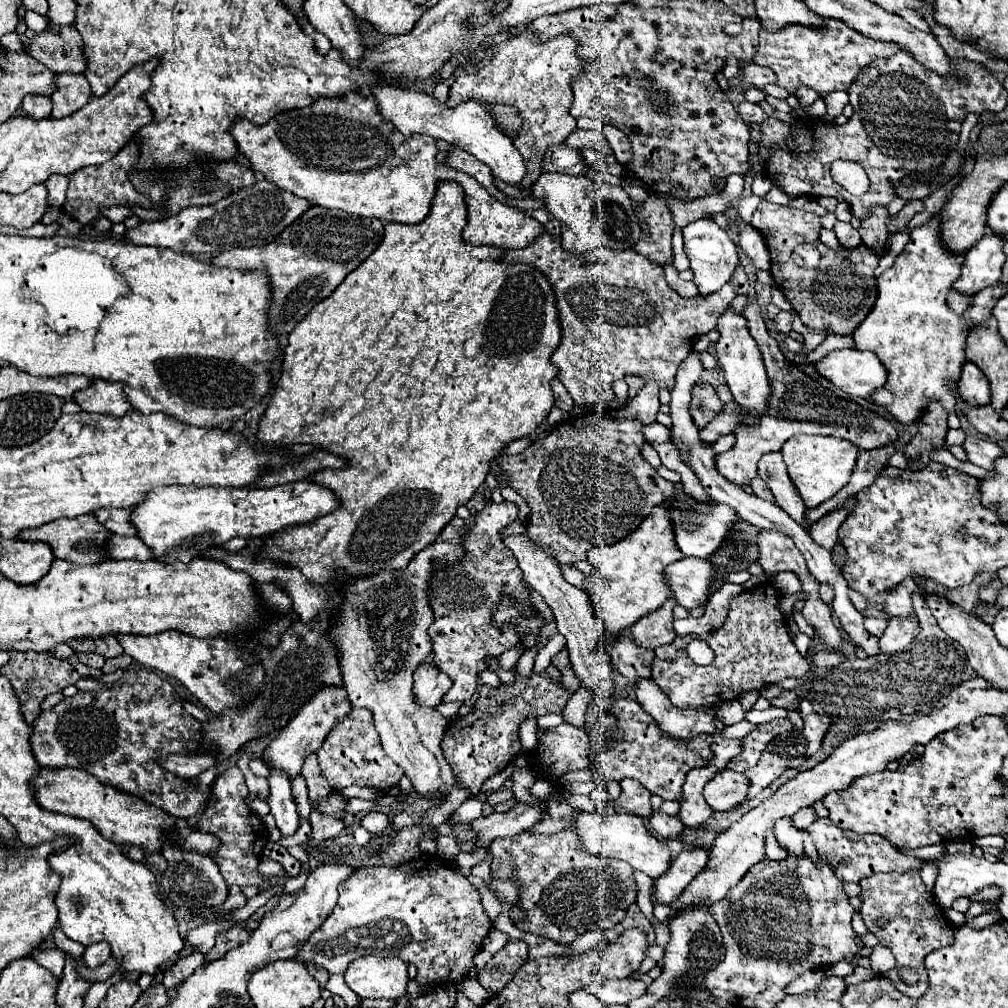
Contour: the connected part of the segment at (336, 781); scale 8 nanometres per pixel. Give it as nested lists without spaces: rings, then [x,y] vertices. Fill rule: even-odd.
[[[352,709],[348,719],[338,723],[332,733],[326,737],[324,745],[320,747],[318,761],[320,761],[320,771],[328,779],[330,787],[334,791],[340,791],[350,785],[360,785],[360,787],[374,787],[380,791],[388,791],[390,787],[398,785],[402,779],[402,769],[396,765],[382,749],[380,745],[380,735],[376,733],[376,727],[372,725],[372,712],[368,709]]]

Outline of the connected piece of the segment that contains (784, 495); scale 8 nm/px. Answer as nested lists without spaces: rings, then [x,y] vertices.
[[[770,453],[764,455],[758,463],[758,477],[770,487],[770,491],[774,493],[776,503],[800,525],[804,525],[804,529],[810,531],[810,523],[806,519],[808,507],[804,505],[798,489],[792,485],[792,479],[788,477],[784,459],[780,453]]]

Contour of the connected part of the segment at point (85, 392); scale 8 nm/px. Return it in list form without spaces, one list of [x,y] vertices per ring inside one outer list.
[[[94,381],[90,387],[74,393],[72,399],[88,413],[106,413],[112,417],[122,417],[132,407],[124,397],[124,385],[112,381]]]

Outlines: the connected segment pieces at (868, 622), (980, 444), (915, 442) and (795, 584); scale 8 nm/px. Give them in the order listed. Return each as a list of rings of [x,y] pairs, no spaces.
[[[866,617],[864,619],[864,627],[868,633],[876,635],[876,637],[882,637],[884,629],[886,629],[886,621],[884,619],[874,619],[874,617]]]
[[[966,437],[962,447],[968,453],[968,461],[984,469],[994,469],[994,461],[1004,455],[1004,449],[998,443],[976,437]]]
[[[932,401],[932,405],[924,409],[920,419],[916,421],[918,433],[904,449],[906,457],[910,459],[908,469],[912,471],[924,469],[930,461],[930,451],[944,447],[944,437],[948,431],[946,417],[948,417],[948,411],[938,401]]]
[[[792,572],[778,573],[772,583],[782,594],[797,593],[801,589],[800,579]]]

